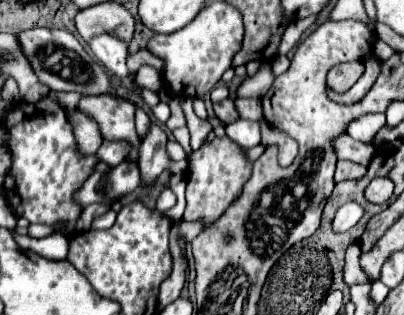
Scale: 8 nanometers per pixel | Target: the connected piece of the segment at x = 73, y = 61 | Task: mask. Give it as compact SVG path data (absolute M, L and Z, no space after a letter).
M30 28L18 32L16 38L20 48L24 50L24 56L28 56L32 70L36 70L38 80L50 90L64 90L64 92L74 90L78 94L88 94L88 96L112 92L108 72L88 50L84 50L84 46L70 32L56 28Z

